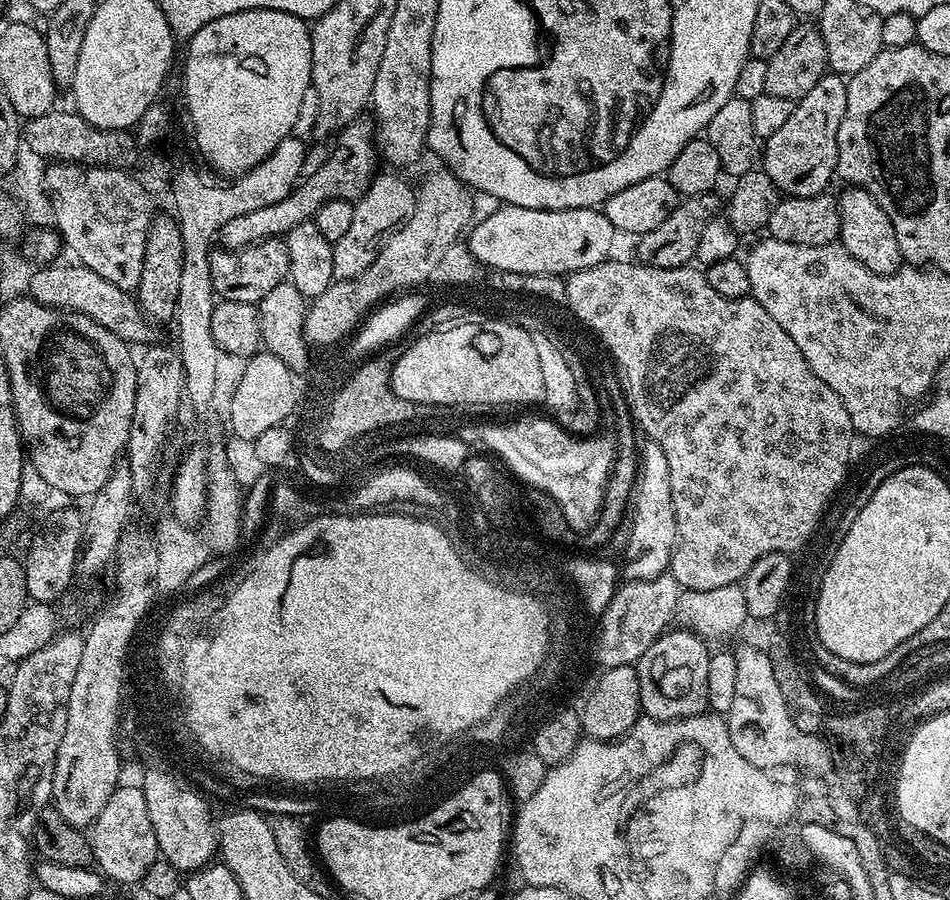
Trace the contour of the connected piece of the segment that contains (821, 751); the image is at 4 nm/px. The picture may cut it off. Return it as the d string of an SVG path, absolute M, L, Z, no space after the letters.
M756 648L739 649L736 652L738 662L738 686L734 693L734 706L732 711L727 713L726 723L730 730L730 742L734 742L734 750L746 758L754 766L765 770L776 770L772 768L805 768L808 772L824 772L833 767L834 752L828 749L828 744L824 740L819 740L816 736L811 736L808 732L803 732L796 725L793 709L788 704L782 692L778 688L777 679L774 678L774 667L767 651Z

